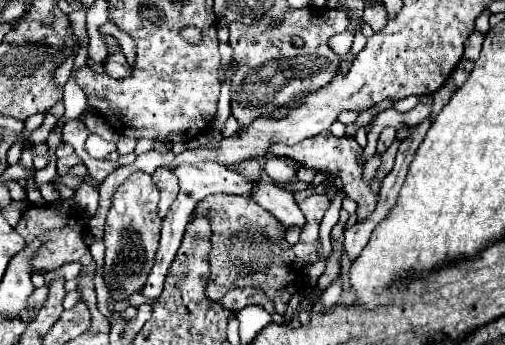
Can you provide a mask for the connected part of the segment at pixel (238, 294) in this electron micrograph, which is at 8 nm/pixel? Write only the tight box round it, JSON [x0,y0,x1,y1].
[220,287,274,315]

